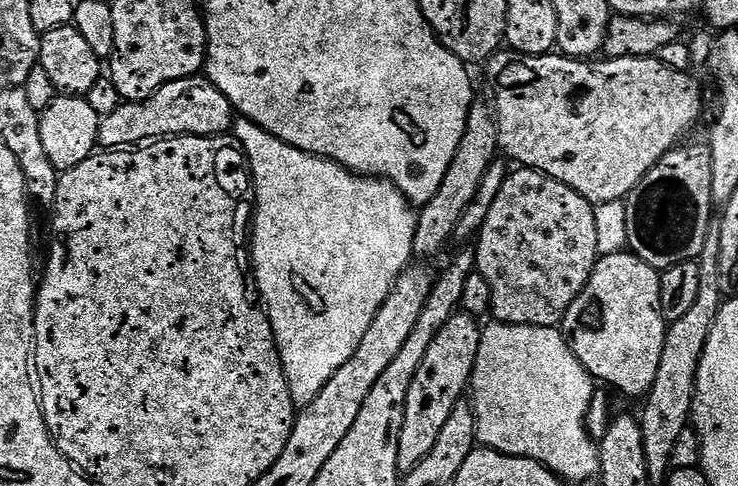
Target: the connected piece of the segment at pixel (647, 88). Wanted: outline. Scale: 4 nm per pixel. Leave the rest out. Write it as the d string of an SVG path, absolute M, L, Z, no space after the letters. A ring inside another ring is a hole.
M501 50L487 61L488 76L492 79L492 96L496 99L496 128L500 132L499 151L508 156L513 156L517 165L533 168L539 172L545 172L550 178L570 186L570 190L578 190L582 198L586 198L593 206L600 204L612 204L615 200L623 201L642 182L642 178L652 169L657 162L671 152L685 139L684 135L696 124L700 111L704 108L704 96L700 93L700 84L695 80L692 72L682 70L670 70L656 56L613 56L611 58L597 59L596 65L583 60L573 60L563 54L549 54L546 56L531 56L511 50Z

